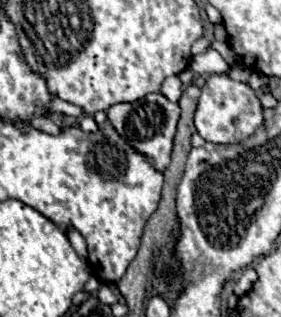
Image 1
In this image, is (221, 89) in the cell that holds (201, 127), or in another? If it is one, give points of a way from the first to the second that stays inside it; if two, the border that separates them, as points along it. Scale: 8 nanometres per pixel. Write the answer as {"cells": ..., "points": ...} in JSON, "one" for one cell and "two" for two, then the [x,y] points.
{"cells":"one","points":[[203,128],[230,108]]}

